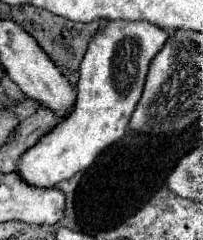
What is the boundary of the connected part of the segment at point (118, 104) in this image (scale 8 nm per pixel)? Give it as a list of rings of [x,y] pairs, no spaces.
[[[122,20],[108,22],[106,28],[100,28],[96,36],[92,38],[88,52],[80,64],[80,80],[76,86],[76,102],[72,106],[72,112],[52,130],[48,136],[42,136],[36,146],[32,146],[18,162],[18,174],[22,180],[34,184],[34,186],[44,186],[52,188],[62,180],[72,178],[76,172],[86,170],[92,166],[92,162],[106,150],[110,148],[116,140],[120,140],[126,134],[126,126],[130,122],[130,116],[140,100],[144,80],[148,74],[148,66],[152,58],[162,50],[166,44],[168,34],[154,24],[128,24]]]

